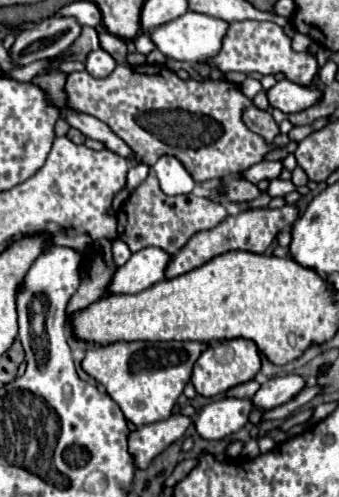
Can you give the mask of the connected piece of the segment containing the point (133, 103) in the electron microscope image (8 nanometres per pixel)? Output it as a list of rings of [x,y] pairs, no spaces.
[[[148,63],[136,65],[136,67],[118,65],[112,71],[112,75],[104,79],[96,79],[88,71],[74,71],[66,75],[64,93],[66,93],[68,109],[76,113],[86,113],[104,121],[120,139],[124,139],[130,145],[130,149],[142,159],[142,163],[154,165],[158,157],[170,153],[186,167],[186,171],[198,183],[208,181],[208,179],[226,179],[230,175],[236,175],[248,169],[250,165],[260,163],[270,151],[284,149],[290,143],[288,135],[282,135],[282,133],[276,135],[272,143],[268,143],[246,127],[246,123],[242,121],[242,113],[246,107],[252,107],[252,99],[248,99],[236,83],[228,79],[196,81],[192,77],[184,81],[176,75],[176,71],[168,69],[166,65],[148,65]]]

